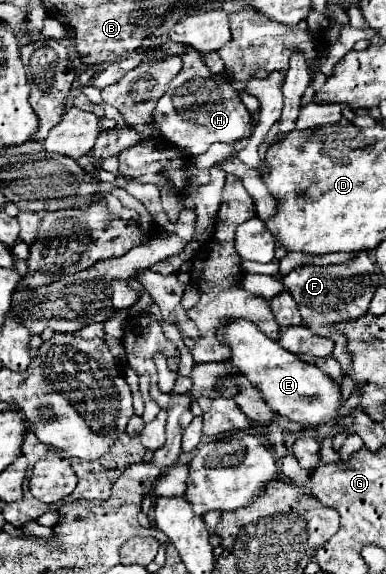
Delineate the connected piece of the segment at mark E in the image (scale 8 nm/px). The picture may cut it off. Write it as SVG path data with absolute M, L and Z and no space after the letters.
M234 320L228 322L228 326L224 324L218 336L232 350L230 362L236 364L236 368L264 394L264 400L268 400L270 408L274 408L276 414L308 426L326 424L338 416L338 410L342 406L340 384L334 382L318 366L308 364L298 354L282 348L276 340L268 338L256 324L248 320Z

